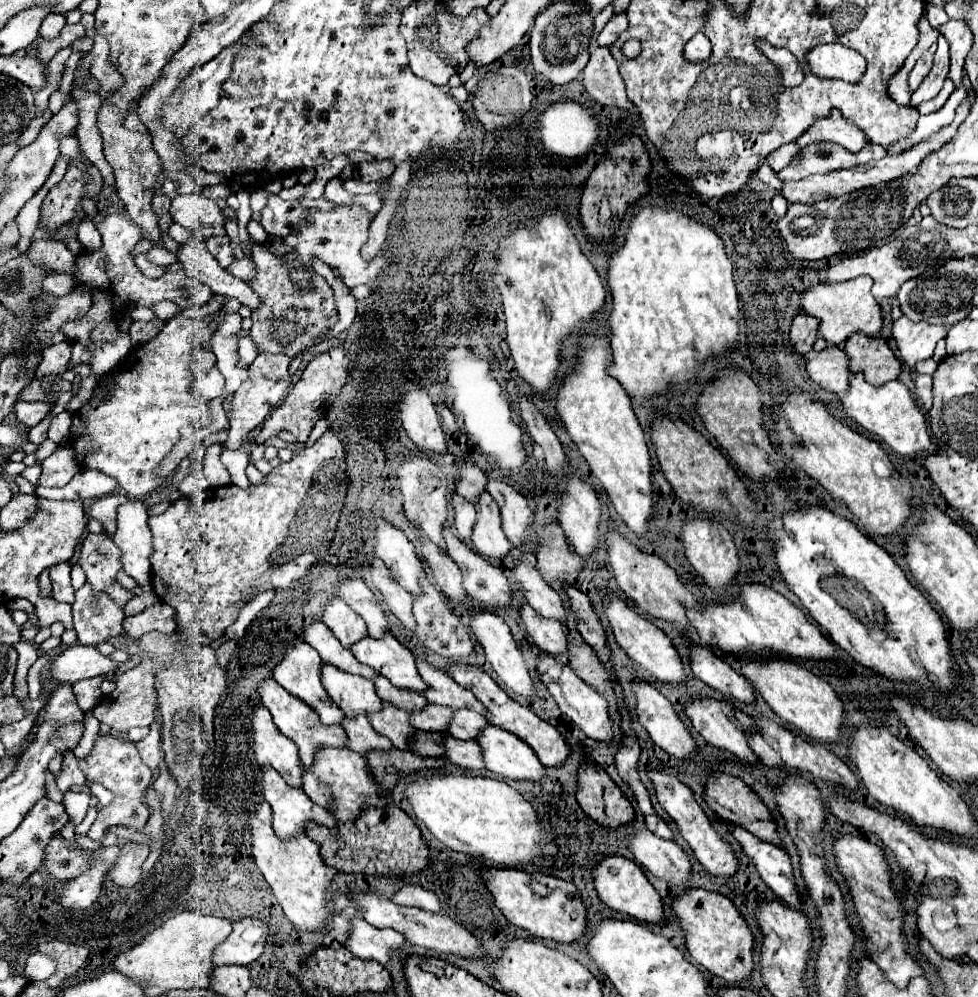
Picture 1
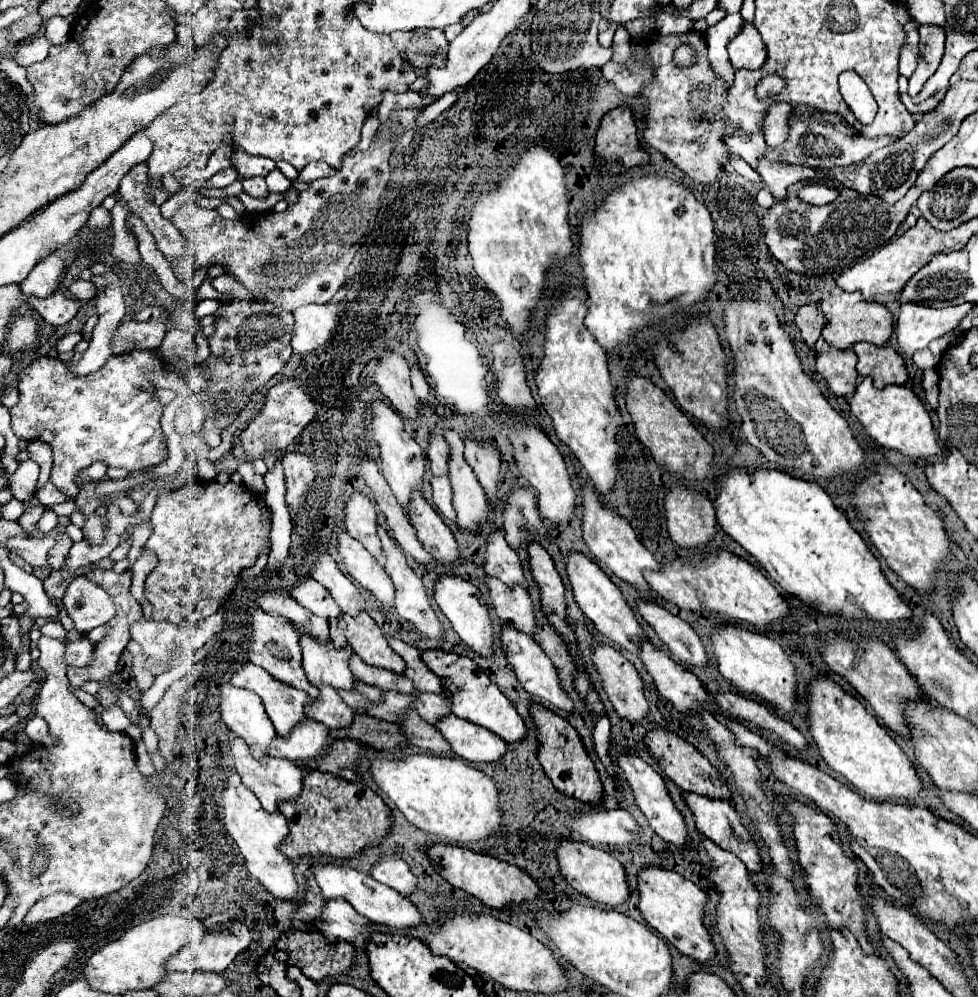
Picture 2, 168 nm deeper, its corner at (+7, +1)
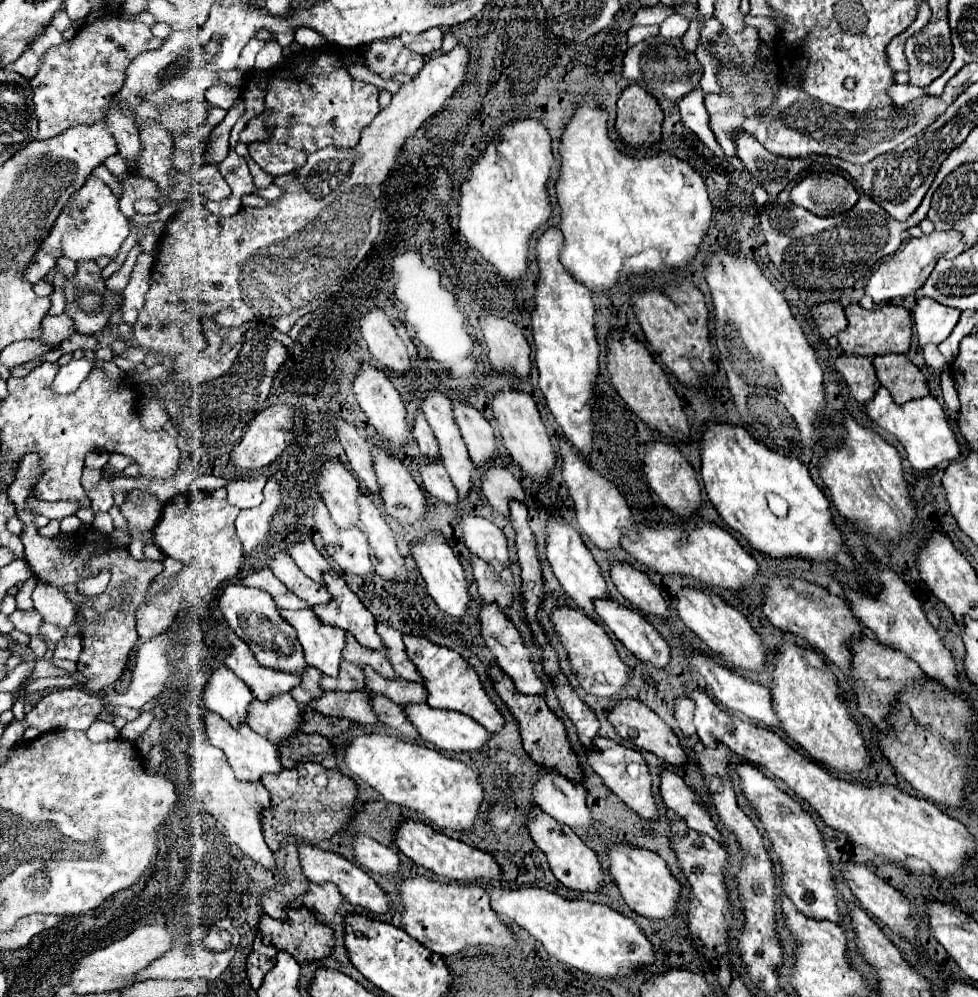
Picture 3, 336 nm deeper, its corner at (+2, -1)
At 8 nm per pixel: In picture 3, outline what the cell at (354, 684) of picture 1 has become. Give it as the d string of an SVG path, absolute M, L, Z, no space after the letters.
M279 610L279 614L297 630L307 664L327 676L337 676L345 632L317 620L313 610Z

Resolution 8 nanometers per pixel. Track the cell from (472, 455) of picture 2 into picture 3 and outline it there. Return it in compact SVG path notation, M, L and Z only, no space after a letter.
M453 400L453 414L475 466L483 468L491 464L493 462L491 458L495 456L497 450L491 424L483 418L483 414L475 406L463 400Z

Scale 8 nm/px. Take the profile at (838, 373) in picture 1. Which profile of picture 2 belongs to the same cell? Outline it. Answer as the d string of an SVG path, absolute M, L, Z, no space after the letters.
M830 346L826 352L820 352L816 356L816 372L822 374L836 396L852 394L860 382L860 376L856 374L856 354L852 348L838 350Z

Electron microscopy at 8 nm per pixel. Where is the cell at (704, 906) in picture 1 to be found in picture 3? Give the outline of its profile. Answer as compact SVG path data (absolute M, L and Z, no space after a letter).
M611 844L607 850L609 858L609 872L611 880L619 888L621 896L625 898L627 906L641 916L647 918L669 918L675 914L677 896L679 896L679 882L671 876L665 860L651 850L631 846L631 844Z

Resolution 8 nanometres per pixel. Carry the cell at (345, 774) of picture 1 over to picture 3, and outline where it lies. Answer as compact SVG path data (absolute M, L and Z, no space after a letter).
M289 692L285 694L275 694L269 700L253 700L249 704L249 712L245 716L245 722L265 736L267 740L287 740L293 734L299 734L299 724L301 724L301 708L299 704L291 698Z

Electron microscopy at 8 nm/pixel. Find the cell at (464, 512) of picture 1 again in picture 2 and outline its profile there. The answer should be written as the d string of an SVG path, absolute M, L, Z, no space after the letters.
M432 476L430 484L432 484L432 500L434 500L436 510L442 514L442 518L448 524L454 524L456 522L456 510L452 506L452 486L450 486L450 480Z

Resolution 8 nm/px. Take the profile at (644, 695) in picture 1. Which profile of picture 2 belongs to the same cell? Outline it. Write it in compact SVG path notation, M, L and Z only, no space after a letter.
M598 646L594 652L594 666L602 676L604 690L616 712L632 724L642 724L648 720L650 706L642 692L644 684L634 664L626 660L616 648Z

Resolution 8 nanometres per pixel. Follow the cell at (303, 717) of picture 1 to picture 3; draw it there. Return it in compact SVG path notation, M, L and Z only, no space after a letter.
M227 630L227 640L231 644L231 650L225 656L225 666L231 668L249 686L255 698L269 700L273 694L289 692L299 684L299 678L291 672L261 666L255 660L251 648L233 630Z

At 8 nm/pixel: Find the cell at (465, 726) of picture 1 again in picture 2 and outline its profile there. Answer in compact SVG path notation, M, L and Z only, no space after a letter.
M424 692L416 694L416 712L432 726L440 722L444 716L452 714L448 700L444 700L438 694L424 694Z

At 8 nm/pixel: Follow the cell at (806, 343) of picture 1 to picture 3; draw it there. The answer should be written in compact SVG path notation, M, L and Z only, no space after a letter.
M825 302L825 304L817 304L813 310L811 310L817 326L819 326L819 332L825 340L829 340L831 336L839 334L841 330L847 328L847 318L845 318L845 312L843 312L843 306L839 302Z

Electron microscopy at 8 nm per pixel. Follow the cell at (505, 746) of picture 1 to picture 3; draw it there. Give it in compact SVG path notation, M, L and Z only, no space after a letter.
M405 704L403 712L407 716L407 720L417 728L421 740L433 744L439 750L477 750L483 748L489 742L489 732L485 728L481 728L481 724L477 724L473 718L461 714L461 712L453 712L453 710L437 710L437 708L429 708L427 704Z

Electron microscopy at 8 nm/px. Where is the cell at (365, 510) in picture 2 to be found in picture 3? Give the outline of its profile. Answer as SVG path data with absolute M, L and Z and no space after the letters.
M329 458L321 466L317 490L335 524L341 528L353 526L353 520L357 520L357 512L353 510L353 490L359 490L359 484L339 458Z

